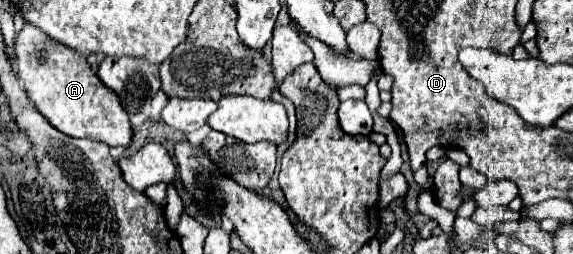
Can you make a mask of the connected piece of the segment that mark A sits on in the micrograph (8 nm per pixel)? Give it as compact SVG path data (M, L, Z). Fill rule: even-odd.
M25 24L17 44L17 76L35 110L57 130L71 138L89 138L107 146L131 144L131 122L115 92L99 82L87 58L55 40L33 24Z

